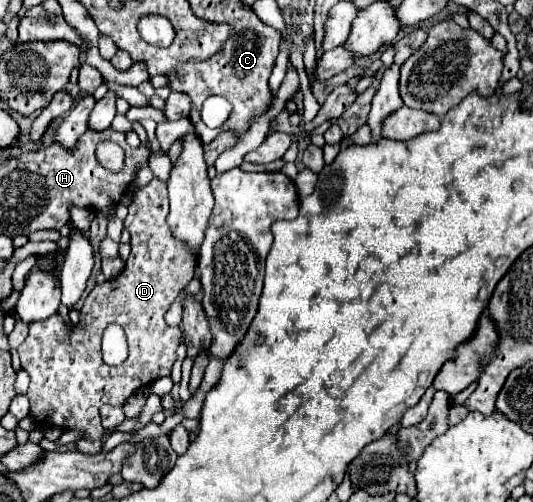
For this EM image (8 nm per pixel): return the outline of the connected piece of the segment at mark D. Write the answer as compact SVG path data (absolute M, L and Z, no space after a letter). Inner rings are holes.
M154 178L146 188L142 188L134 196L128 210L130 212L124 220L124 228L132 236L132 242L130 242L132 252L130 252L124 272L114 280L106 280L106 282L94 286L94 290L90 292L90 296L86 298L84 306L80 310L80 322L76 326L66 328L60 314L54 314L48 320L34 322L30 326L28 338L18 348L22 368L30 374L30 388L28 388L30 416L42 426L54 426L60 430L80 430L80 432L84 432L86 440L102 440L106 434L100 424L102 406L120 406L122 408L132 392L148 386L158 376L170 376L172 364L176 360L176 348L182 342L182 330L178 326L168 326L164 322L164 314L170 308L170 304L176 300L180 290L192 280L194 268L196 268L194 258L190 258L190 254L186 254L186 246L180 246L180 242L174 242L170 228L166 226L168 194L166 194L164 182L158 182ZM112 322L116 322L124 328L128 346L130 346L130 354L120 366L108 366L100 354L102 332Z

